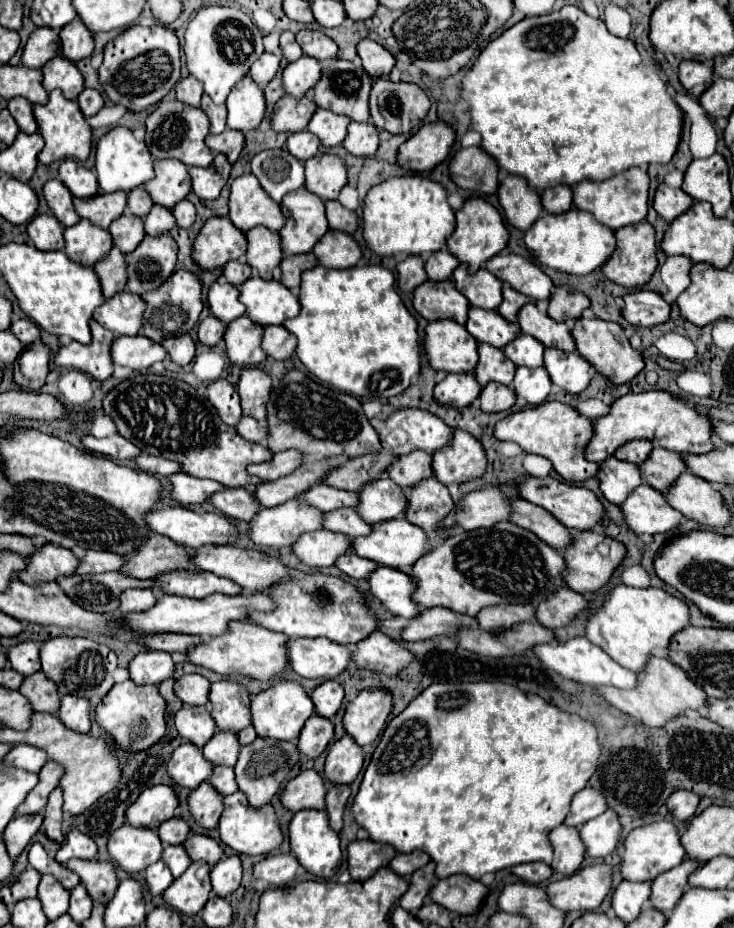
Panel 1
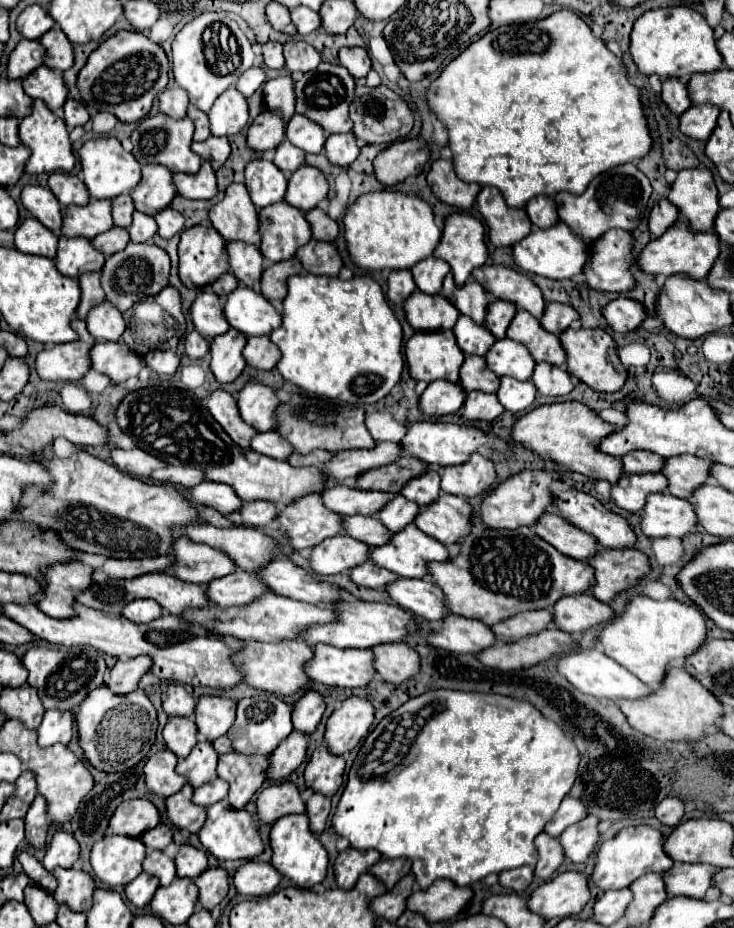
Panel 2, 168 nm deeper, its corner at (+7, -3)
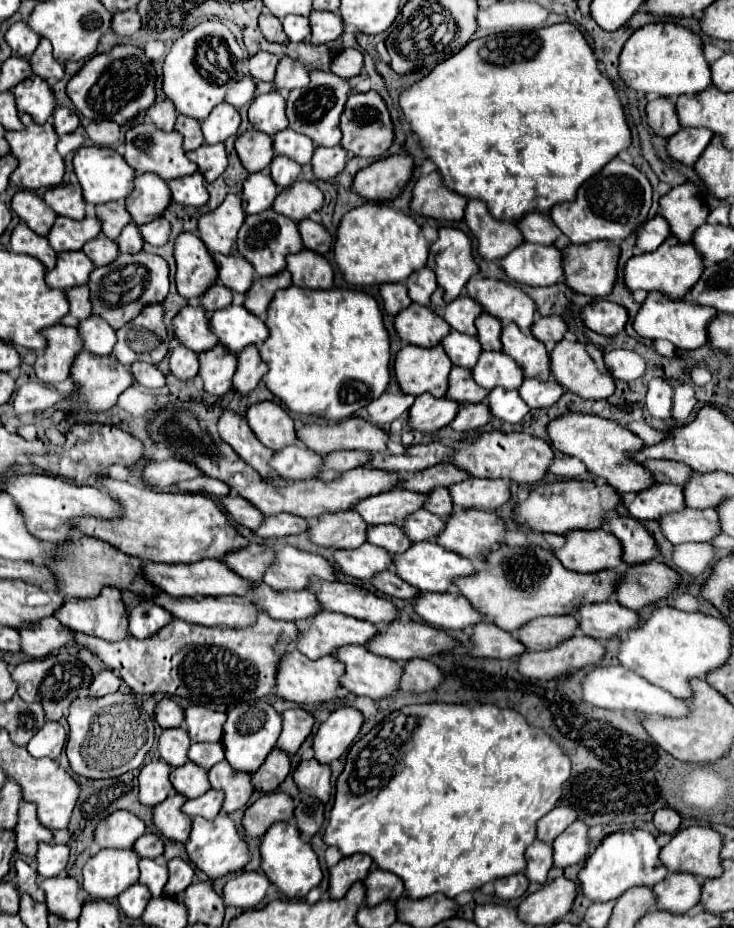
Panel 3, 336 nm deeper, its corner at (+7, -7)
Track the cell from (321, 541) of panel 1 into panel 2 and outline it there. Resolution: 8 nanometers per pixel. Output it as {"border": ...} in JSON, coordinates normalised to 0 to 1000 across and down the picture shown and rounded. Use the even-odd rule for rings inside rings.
{"border":[[[459,577],[437,583],[426,589],[421,609],[435,620],[456,620],[475,615],[503,602],[503,587],[484,583],[481,579]]]}

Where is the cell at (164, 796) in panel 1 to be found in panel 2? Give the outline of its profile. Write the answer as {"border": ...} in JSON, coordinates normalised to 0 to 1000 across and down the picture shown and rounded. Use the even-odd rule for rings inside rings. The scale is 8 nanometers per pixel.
{"border":[[[181,861],[165,865],[151,885],[151,898],[170,900],[170,902],[189,902],[198,895],[208,893],[217,887],[217,874],[206,863],[198,861]]]}

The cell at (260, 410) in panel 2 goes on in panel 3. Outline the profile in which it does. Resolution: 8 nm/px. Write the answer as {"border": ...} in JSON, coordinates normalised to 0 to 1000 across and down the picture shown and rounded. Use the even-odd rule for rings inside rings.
{"border":[[[358,432],[339,439],[337,454],[350,473],[372,486],[407,477],[399,452],[388,445],[383,436],[372,432]]]}

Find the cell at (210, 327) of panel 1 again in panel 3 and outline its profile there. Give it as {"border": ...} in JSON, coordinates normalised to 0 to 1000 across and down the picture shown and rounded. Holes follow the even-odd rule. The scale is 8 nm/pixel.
{"border":[[[247,372],[238,374],[230,385],[230,402],[244,411],[257,411],[268,404],[268,400],[271,400],[268,383],[257,376],[249,376]]]}

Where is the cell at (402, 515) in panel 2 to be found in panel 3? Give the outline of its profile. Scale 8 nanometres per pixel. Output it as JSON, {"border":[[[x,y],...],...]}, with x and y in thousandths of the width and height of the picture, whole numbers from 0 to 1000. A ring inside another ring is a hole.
{"border":[[[571,548],[546,566],[554,574],[554,579],[568,585],[568,583],[590,583],[598,579],[598,574],[606,570],[606,561],[582,548]]]}

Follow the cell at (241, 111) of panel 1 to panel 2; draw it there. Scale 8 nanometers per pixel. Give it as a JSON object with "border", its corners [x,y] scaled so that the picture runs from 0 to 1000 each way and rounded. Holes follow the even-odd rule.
{"border":[[[312,94],[290,111],[285,120],[285,128],[287,128],[287,143],[296,148],[301,145],[312,148],[326,143],[339,130],[339,111],[334,102],[328,102],[326,96]]]}

